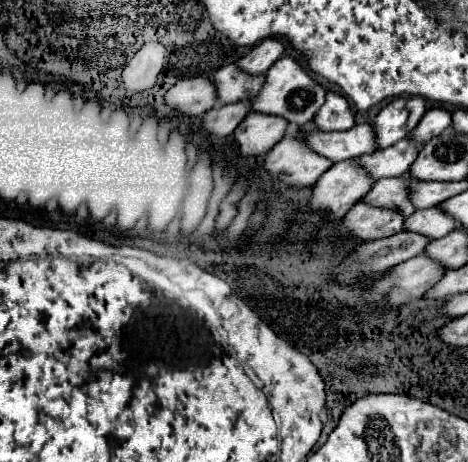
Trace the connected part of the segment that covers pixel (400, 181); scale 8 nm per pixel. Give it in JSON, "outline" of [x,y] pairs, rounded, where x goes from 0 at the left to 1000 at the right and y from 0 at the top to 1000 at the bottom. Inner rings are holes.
{"outline":[[[876,381],[803,390],[799,407],[791,407],[791,416],[782,424],[774,424],[774,437],[803,446],[803,450],[846,450],[868,472],[868,468],[885,463],[885,446],[872,433],[876,394],[880,394]]]}

